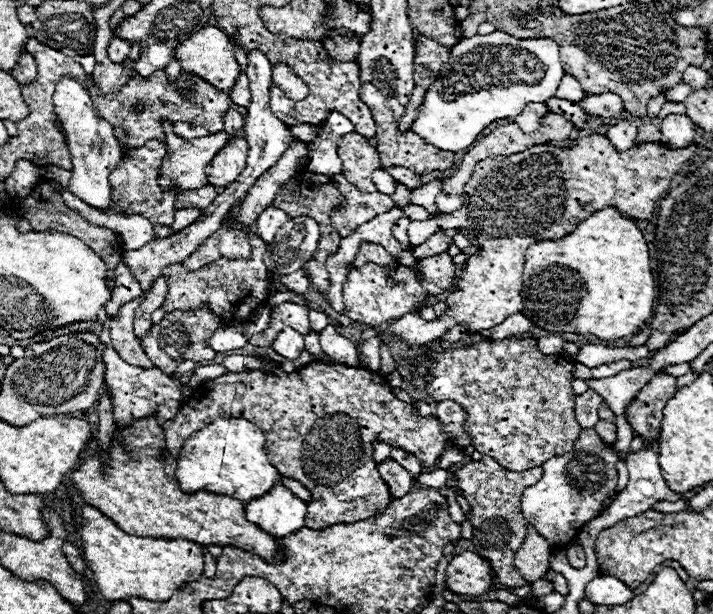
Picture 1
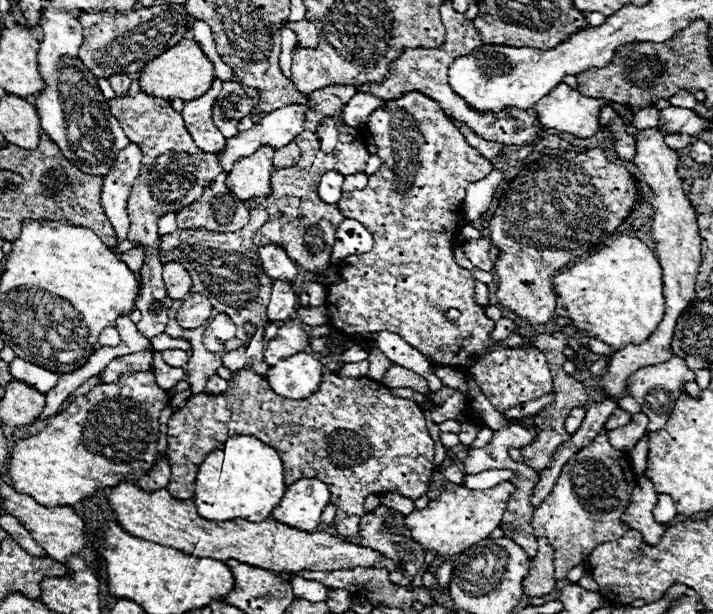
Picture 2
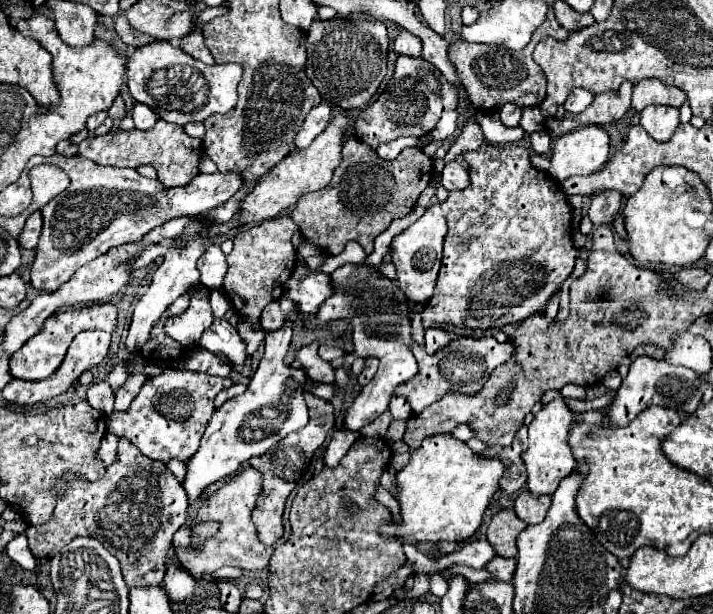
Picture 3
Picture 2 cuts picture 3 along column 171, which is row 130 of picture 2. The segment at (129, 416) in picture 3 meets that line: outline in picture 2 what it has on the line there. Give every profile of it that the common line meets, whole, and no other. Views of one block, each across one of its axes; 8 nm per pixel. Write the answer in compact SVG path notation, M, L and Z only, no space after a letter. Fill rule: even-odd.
M410 92L398 100L386 102L384 108L372 112L368 120L368 132L374 136L378 146L378 156L382 166L376 174L368 176L368 186L356 192L344 192L338 208L344 218L356 218L372 230L376 246L368 254L344 258L336 268L340 272L340 282L330 284L326 292L326 308L330 314L332 328L344 336L360 338L368 342L376 332L388 330L402 336L412 348L422 352L432 366L450 366L466 368L466 374L476 378L482 394L492 402L500 412L510 410L518 404L536 400L552 392L552 374L544 354L534 346L500 346L496 340L490 340L494 322L486 318L484 308L474 300L474 278L466 268L460 268L454 262L456 238L462 230L464 214L462 204L466 188L472 182L486 178L492 172L492 164L480 156L462 136L462 132L450 122L444 110L432 98ZM446 308L456 308L462 312L460 320L450 322L444 318Z

